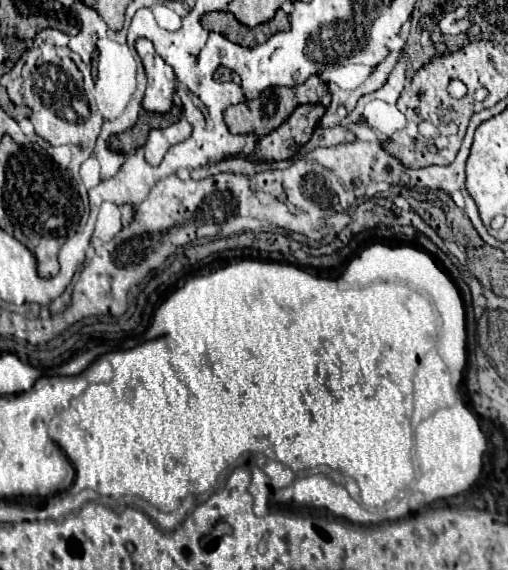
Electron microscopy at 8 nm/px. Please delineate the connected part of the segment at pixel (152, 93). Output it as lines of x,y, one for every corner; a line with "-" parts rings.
146,38
136,40
136,52
146,68
146,94
142,106
150,112
168,112
176,86
174,70
156,54
154,44

